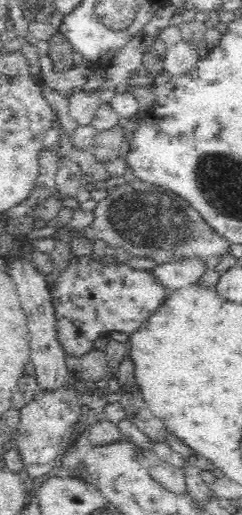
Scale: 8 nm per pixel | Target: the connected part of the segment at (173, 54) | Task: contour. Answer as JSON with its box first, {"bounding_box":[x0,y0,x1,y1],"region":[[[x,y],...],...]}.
{"bounding_box":[160,40,200,78],"region":[[[182,40],[180,43],[168,47],[165,55],[160,59],[163,64],[163,73],[170,78],[185,75],[191,68],[200,62],[195,43]]]}

